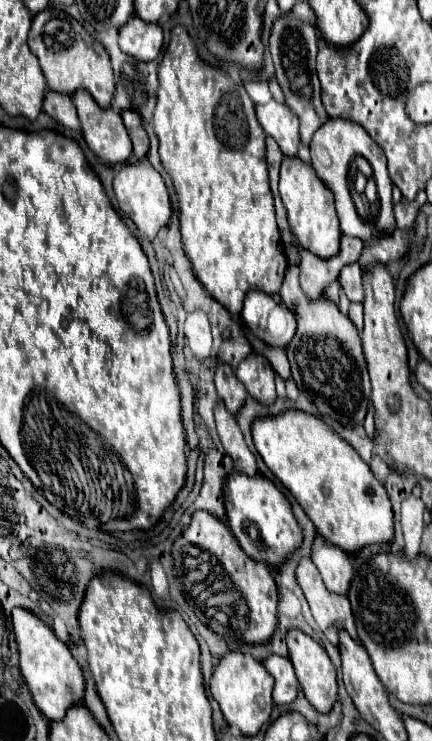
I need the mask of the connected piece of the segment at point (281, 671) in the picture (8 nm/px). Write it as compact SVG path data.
M269 656L263 666L267 668L267 672L275 678L275 688L273 688L273 702L275 704L291 704L297 696L299 690L299 682L293 670L293 664L283 658L283 656Z

